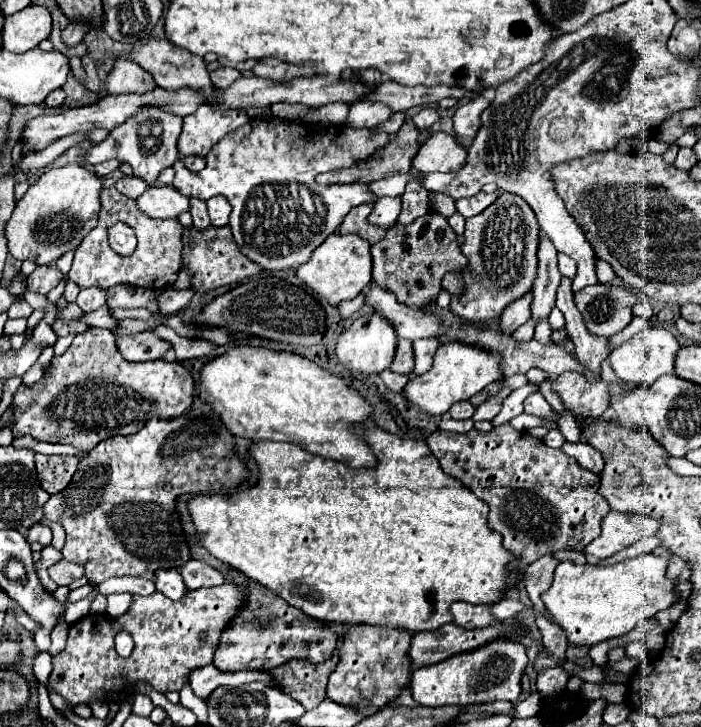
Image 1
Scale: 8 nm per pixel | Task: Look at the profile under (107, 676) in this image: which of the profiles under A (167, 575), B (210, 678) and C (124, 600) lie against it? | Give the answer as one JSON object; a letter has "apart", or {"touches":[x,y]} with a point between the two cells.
{"A":{"touches":[169,596]},"B":{"touches":[196,669]},"C":{"touches":[123,612]}}

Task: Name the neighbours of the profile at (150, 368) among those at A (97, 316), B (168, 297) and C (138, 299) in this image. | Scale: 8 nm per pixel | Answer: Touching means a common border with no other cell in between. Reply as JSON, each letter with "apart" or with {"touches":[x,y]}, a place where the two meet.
{"A":{"touches":[102,327]},"B":"apart","C":"apart"}

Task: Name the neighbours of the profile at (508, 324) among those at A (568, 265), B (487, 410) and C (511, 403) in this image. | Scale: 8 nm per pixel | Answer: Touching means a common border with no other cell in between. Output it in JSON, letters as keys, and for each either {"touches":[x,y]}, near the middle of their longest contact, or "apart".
{"A":"apart","B":"apart","C":"apart"}

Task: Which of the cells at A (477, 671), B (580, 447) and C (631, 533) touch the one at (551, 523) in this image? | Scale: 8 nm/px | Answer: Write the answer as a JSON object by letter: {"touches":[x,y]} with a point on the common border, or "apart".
{"A":"apart","B":{"touches":[578,462]},"C":{"touches":[600,531]}}

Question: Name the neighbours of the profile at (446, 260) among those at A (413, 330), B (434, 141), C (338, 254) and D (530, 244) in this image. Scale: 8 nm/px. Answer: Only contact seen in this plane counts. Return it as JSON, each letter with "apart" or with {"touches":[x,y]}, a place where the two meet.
{"A":{"touches":[395,295]},"B":"apart","C":{"touches":[371,262]},"D":{"touches":[464,256]}}

